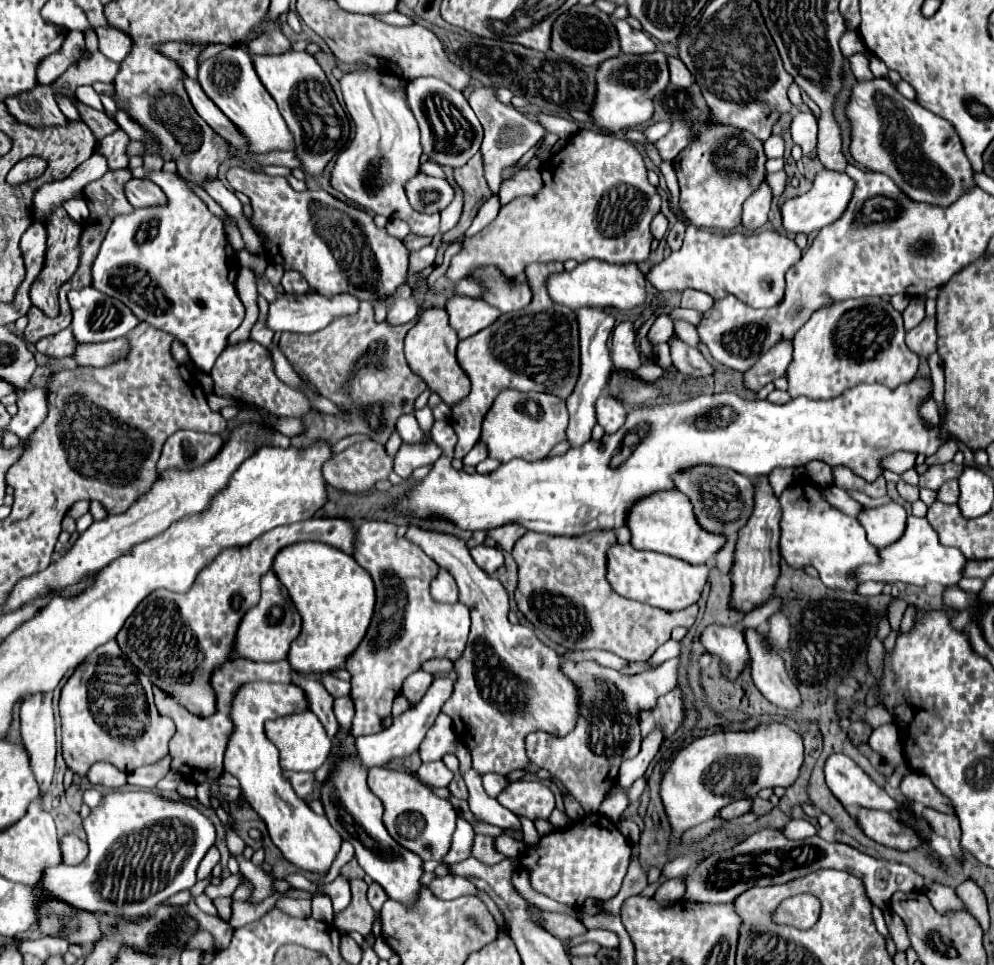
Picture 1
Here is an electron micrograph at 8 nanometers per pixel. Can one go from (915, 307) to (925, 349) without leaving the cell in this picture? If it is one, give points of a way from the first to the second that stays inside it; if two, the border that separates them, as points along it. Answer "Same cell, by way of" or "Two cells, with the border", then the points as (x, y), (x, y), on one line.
Two cells, with the border (907, 331), (912, 330), (912, 328), (916, 328), (918, 324), (922, 323), (922, 320), (924, 320), (926, 316)

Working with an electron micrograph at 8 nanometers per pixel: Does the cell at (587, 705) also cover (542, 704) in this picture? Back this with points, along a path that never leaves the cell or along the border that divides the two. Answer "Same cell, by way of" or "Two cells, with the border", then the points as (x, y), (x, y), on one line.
Two cells, with the border (569, 733), (569, 731), (572, 731), (573, 727), (576, 725), (577, 690), (576, 687), (573, 685), (573, 682), (569, 681), (568, 678)

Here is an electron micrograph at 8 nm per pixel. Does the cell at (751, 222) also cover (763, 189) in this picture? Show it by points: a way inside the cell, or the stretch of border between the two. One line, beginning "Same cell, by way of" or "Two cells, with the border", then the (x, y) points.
Same cell, by way of (754, 223)

